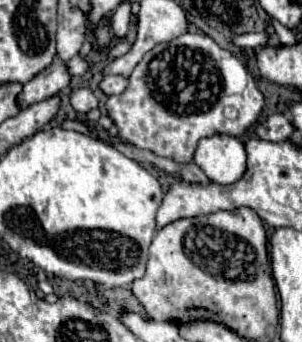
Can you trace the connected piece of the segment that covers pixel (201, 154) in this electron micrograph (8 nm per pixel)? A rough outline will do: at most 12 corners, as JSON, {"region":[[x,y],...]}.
{"region":[[204,137],[194,161],[210,181],[234,183],[246,171],[244,143]]}

